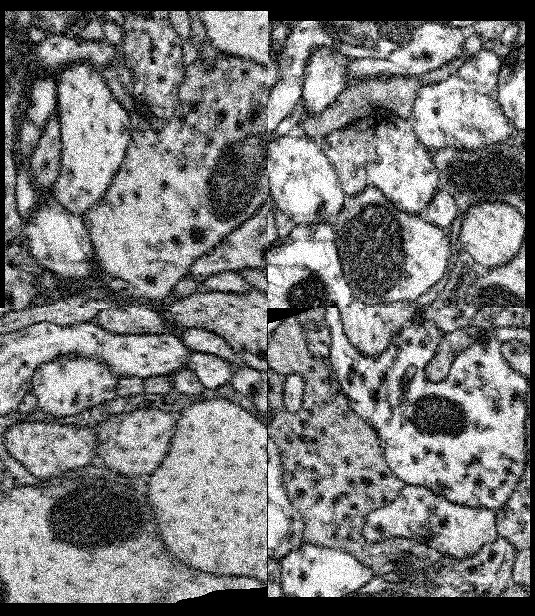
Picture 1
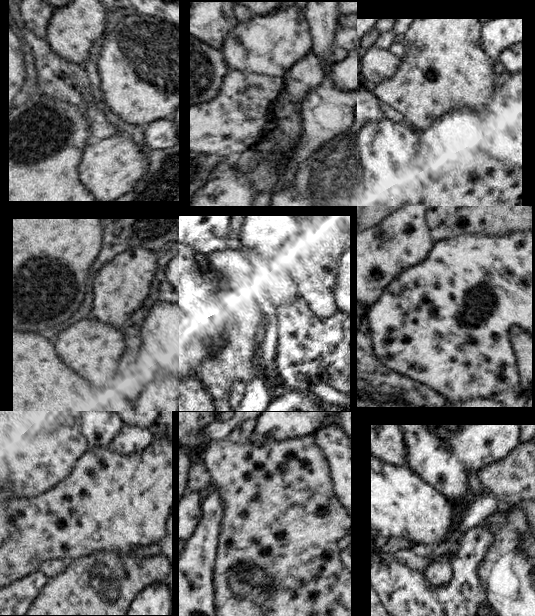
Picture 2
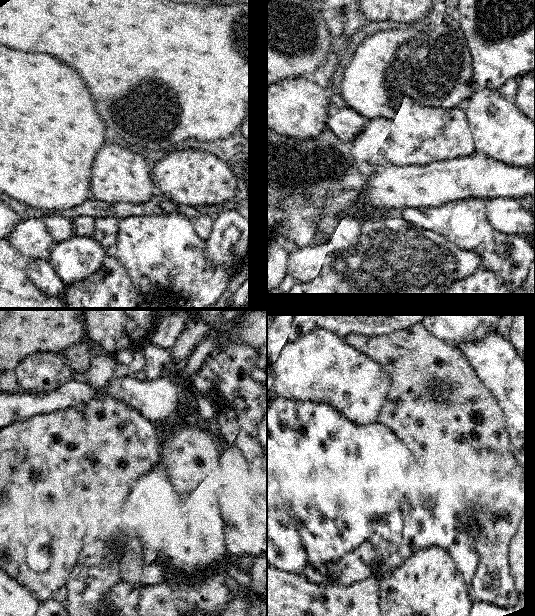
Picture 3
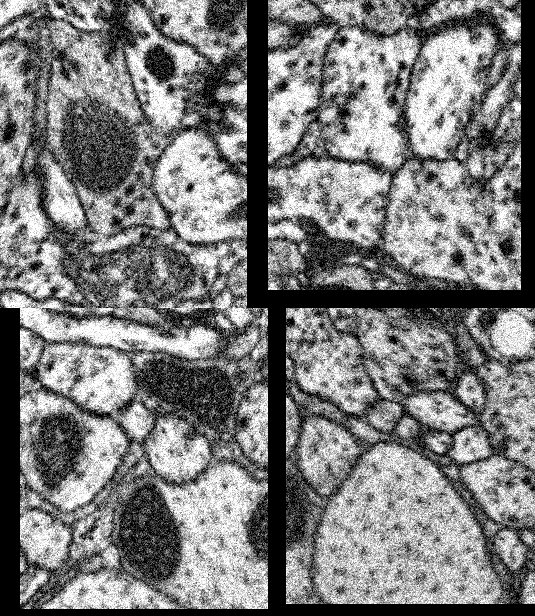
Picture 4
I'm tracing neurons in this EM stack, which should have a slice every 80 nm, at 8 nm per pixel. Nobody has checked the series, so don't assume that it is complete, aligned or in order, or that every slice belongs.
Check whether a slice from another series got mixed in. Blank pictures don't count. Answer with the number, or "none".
none

